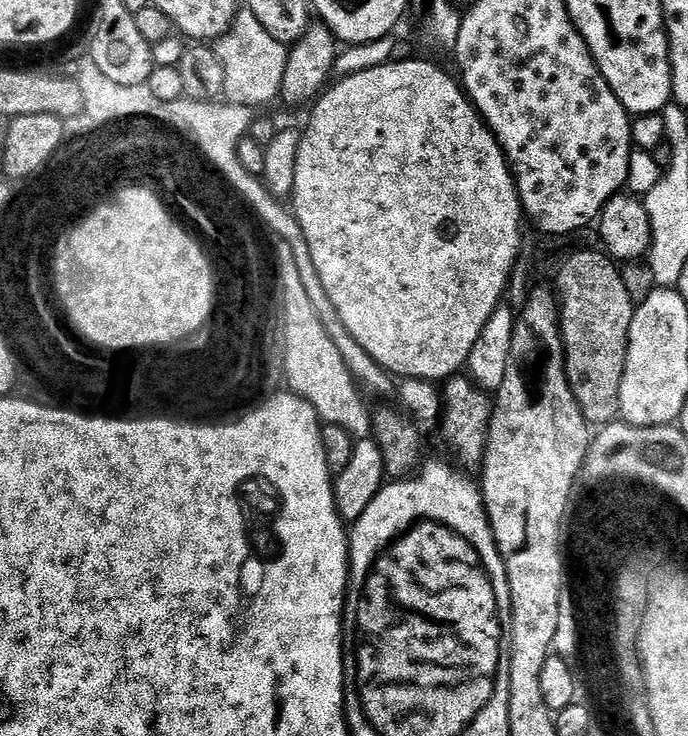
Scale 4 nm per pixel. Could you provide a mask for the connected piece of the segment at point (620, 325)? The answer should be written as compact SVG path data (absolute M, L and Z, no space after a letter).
M584 250L588 252L576 252L567 261L561 263L558 273L560 280L560 288L558 287L558 303L560 305L560 333L564 339L564 365L568 371L568 381L574 390L574 396L578 398L578 406L582 410L582 414L588 419L589 425L603 426L613 423L620 416L620 395L622 394L622 374L626 370L626 354L628 353L628 339L630 338L630 322L634 311L634 299L632 300L632 292L628 289L628 284L624 281L624 276L619 272L617 261L603 251L592 252L596 250Z

